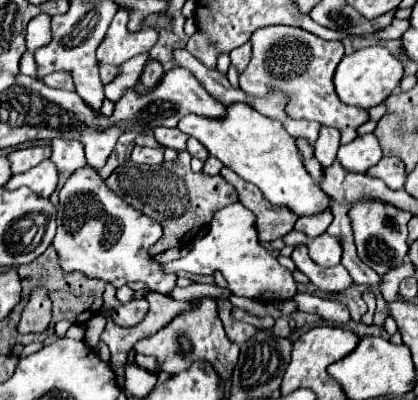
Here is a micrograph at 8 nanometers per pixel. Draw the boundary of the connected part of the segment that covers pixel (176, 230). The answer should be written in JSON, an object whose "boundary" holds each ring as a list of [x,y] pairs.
{"boundary":[[[179,152],[177,160],[163,162],[161,166],[147,166],[147,164],[135,164],[127,160],[119,168],[111,172],[111,176],[105,180],[109,190],[113,190],[117,196],[121,196],[127,204],[135,206],[139,212],[149,214],[159,224],[163,224],[163,236],[155,246],[151,248],[151,254],[165,252],[173,246],[187,246],[209,222],[213,220],[215,212],[225,208],[227,204],[237,200],[237,192],[231,184],[227,184],[219,174],[207,176],[203,172],[193,172],[189,168],[189,152]]]}

